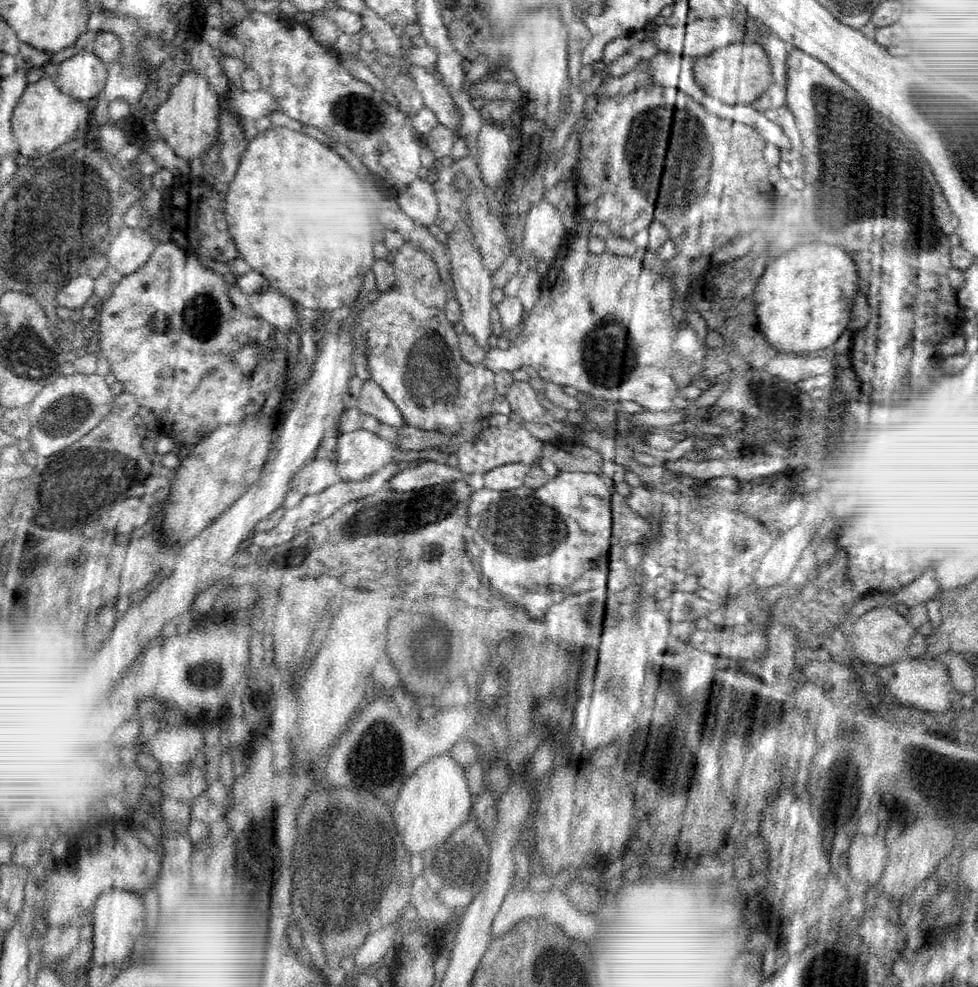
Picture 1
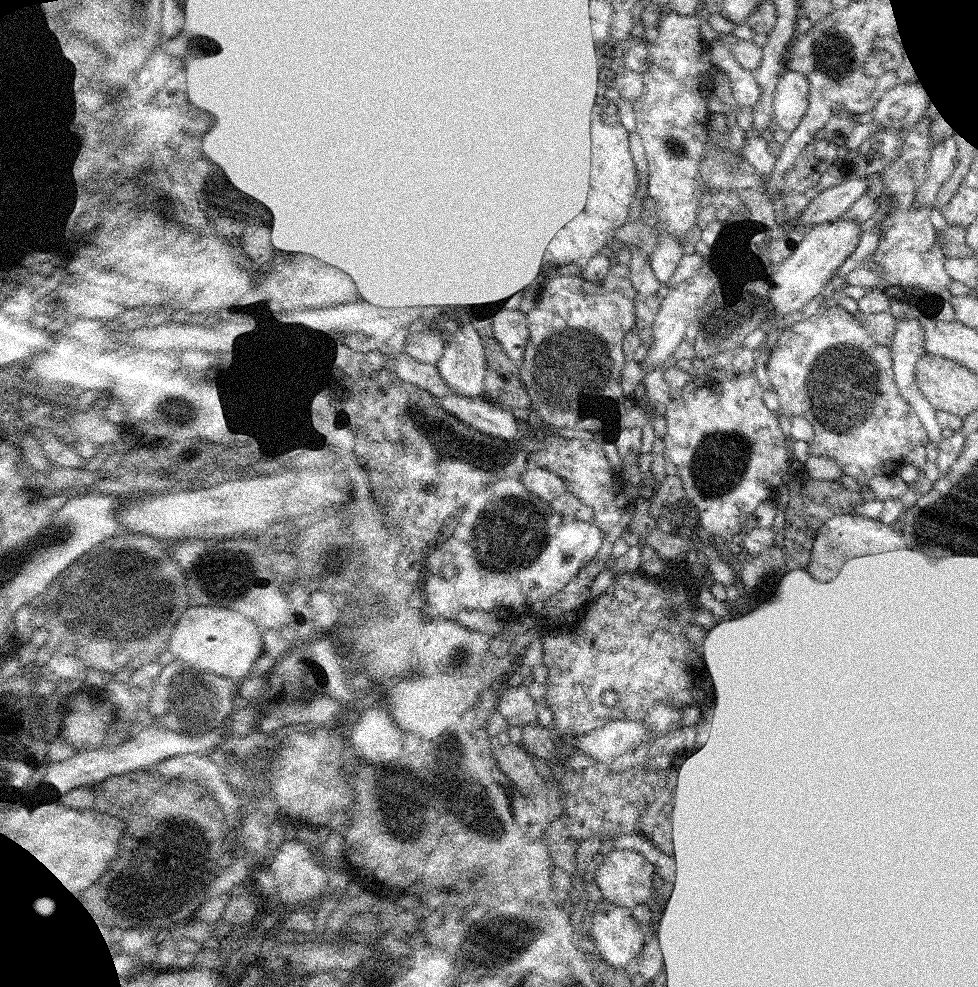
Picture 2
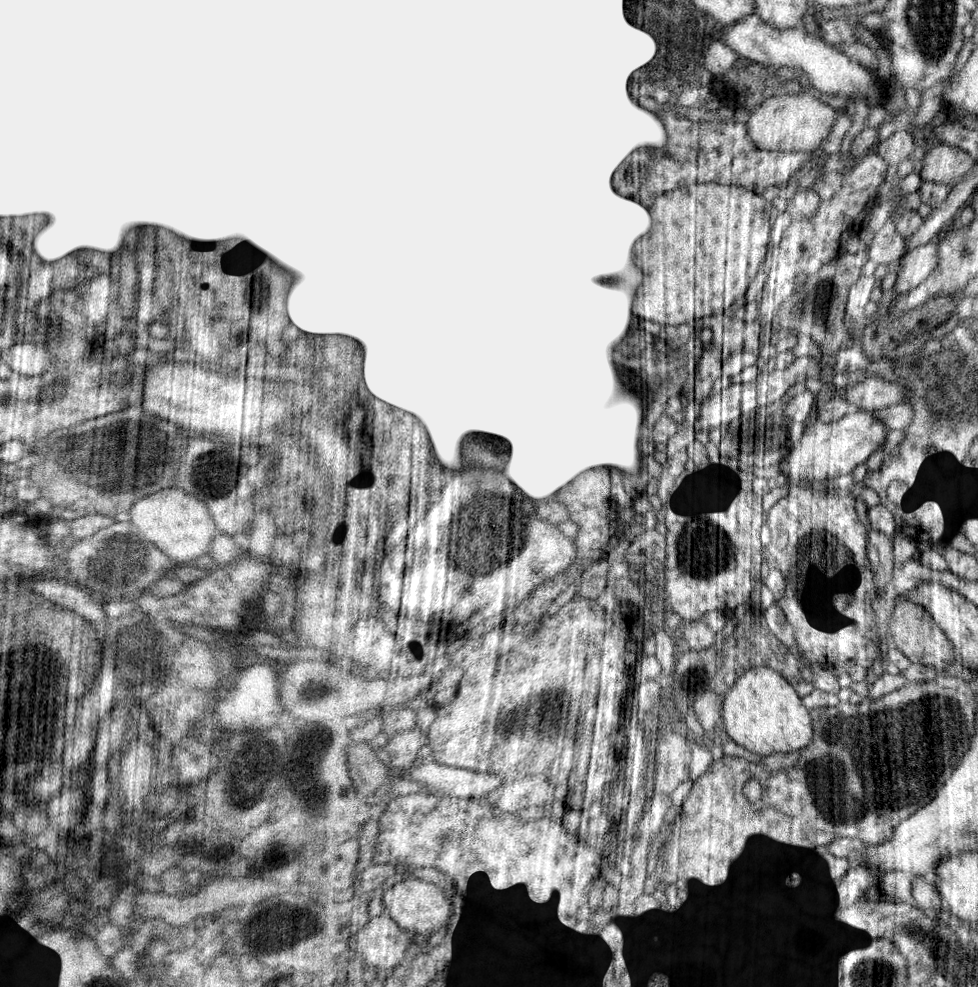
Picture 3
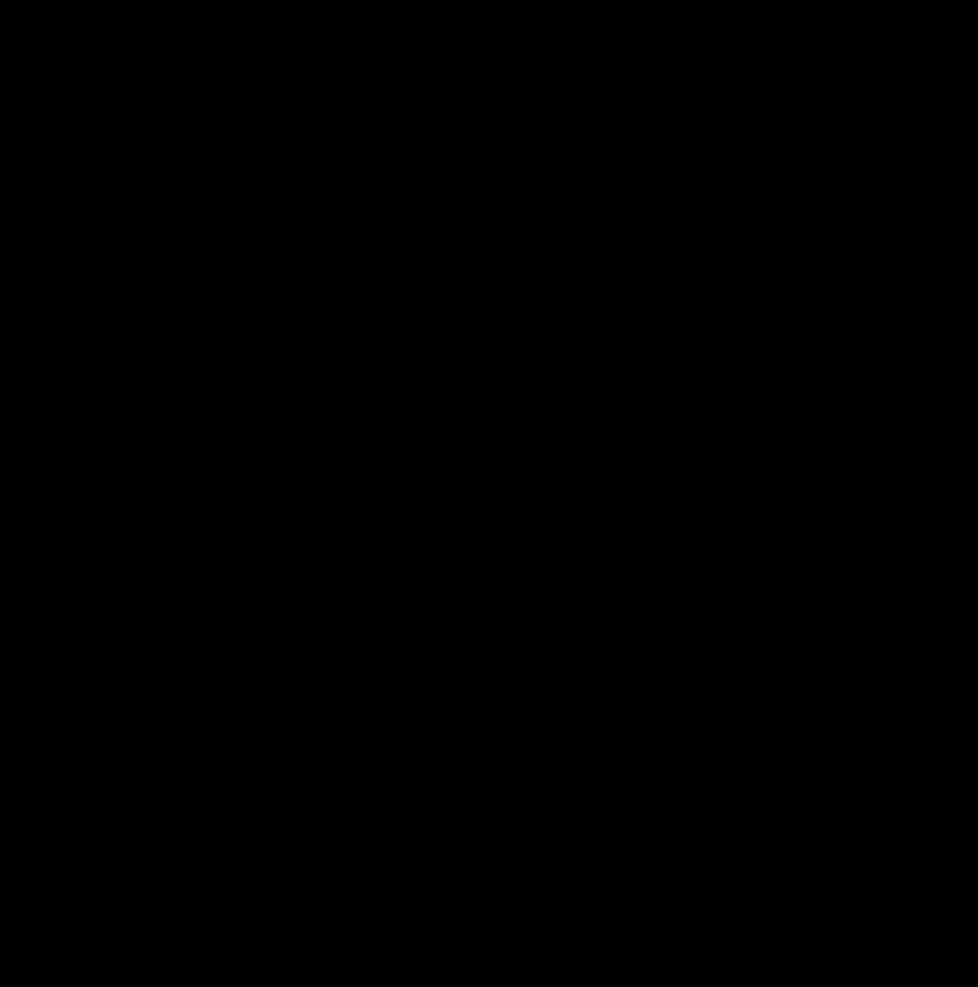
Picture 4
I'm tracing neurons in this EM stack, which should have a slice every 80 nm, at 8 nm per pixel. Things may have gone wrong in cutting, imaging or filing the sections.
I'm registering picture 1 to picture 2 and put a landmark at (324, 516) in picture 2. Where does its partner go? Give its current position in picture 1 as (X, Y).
(384, 638)

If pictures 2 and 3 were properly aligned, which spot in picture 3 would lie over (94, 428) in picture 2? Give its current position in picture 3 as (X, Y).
(188, 282)

